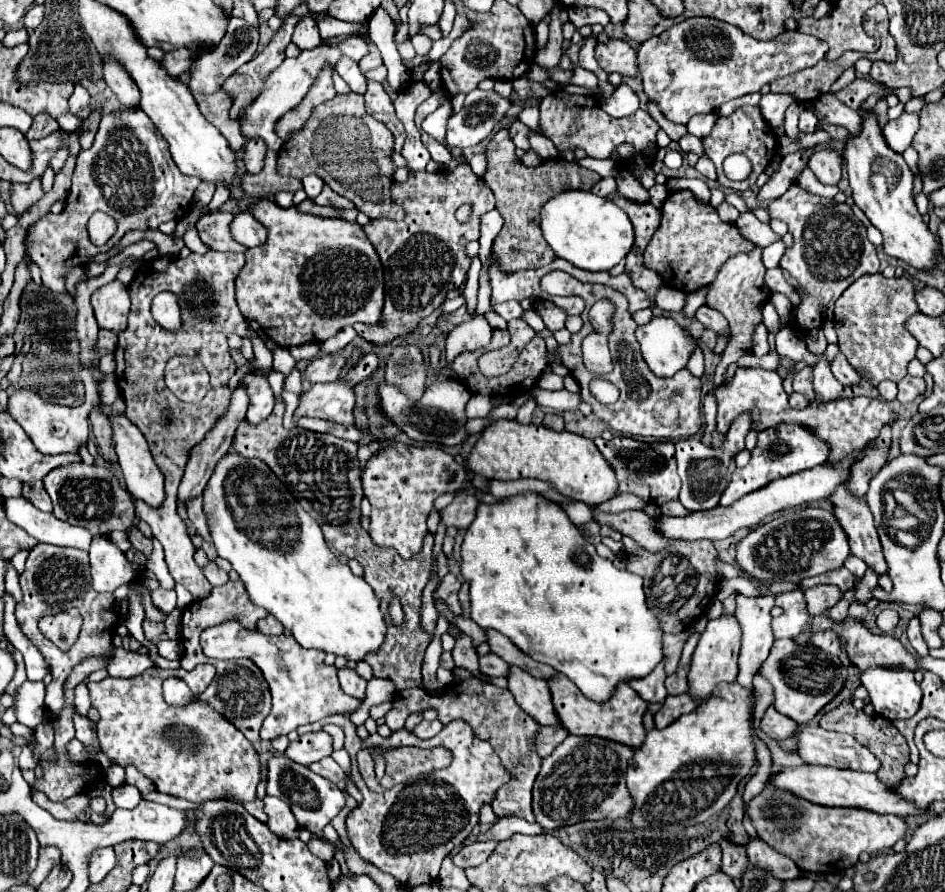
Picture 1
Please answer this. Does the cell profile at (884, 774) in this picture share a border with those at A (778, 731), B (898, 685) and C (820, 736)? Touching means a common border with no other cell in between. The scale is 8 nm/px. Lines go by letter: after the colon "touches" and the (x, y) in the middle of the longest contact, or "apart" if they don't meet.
A: apart
B: touches (883, 717)
C: touches (856, 741)

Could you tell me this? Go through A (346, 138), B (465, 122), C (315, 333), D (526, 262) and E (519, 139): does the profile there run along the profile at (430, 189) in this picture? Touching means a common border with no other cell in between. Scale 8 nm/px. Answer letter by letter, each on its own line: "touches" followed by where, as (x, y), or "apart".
A: touches (397, 203)
B: apart
C: touches (384, 280)
D: touches (491, 191)
E: apart

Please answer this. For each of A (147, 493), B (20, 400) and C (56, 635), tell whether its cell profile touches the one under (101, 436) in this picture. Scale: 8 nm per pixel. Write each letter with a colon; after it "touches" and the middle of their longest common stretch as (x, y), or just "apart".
A: touches (112, 439)
B: touches (90, 424)
C: apart

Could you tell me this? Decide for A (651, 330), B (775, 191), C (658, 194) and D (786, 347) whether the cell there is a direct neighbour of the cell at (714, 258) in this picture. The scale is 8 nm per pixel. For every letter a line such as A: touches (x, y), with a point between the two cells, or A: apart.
A: apart
B: apart
C: touches (664, 200)
D: apart

